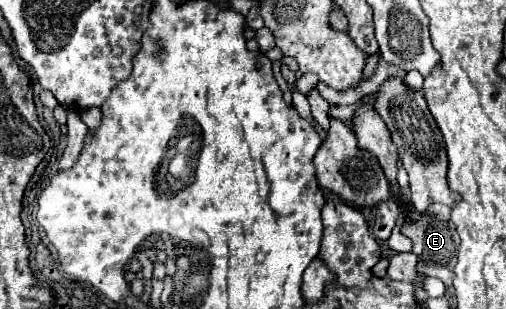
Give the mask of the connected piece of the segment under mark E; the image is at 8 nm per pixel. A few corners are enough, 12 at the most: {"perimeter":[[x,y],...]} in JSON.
{"perimeter":[[434,203],[400,233],[418,271],[446,287],[460,245],[450,207]]}

